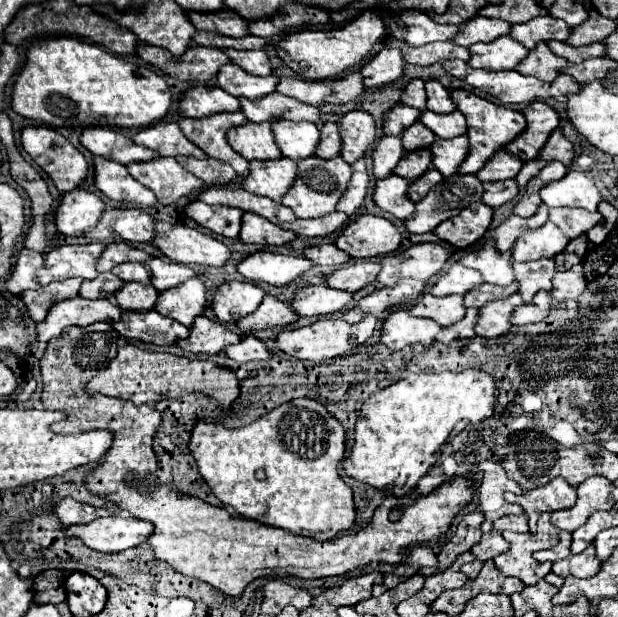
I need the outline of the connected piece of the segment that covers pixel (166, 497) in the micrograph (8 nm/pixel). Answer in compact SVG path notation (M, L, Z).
M106 321L82 329L70 327L68 331L64 331L64 337L48 341L44 357L40 359L44 381L44 409L66 413L68 423L74 427L82 427L84 431L110 429L114 433L114 443L108 449L108 455L86 477L88 489L108 501L114 501L122 509L130 511L134 517L150 521L156 527L154 535L150 535L148 539L156 559L170 563L182 575L210 583L224 595L240 595L250 581L272 575L278 569L284 569L288 575L308 580L344 575L358 567L366 567L372 561L399 564L404 561L406 550L411 545L430 541L446 533L454 515L472 499L470 481L448 481L436 487L426 497L404 499L402 519L390 521L388 515L396 505L396 497L388 497L376 509L368 527L364 527L356 535L320 543L310 537L292 535L284 529L260 525L242 517L232 517L222 507L214 507L196 497L180 495L170 487L158 487L150 491L128 487L124 483L124 477L128 473L136 473L138 479L144 479L146 473L156 471L152 439L160 427L162 417L154 407L136 407L132 401L112 399L98 393L90 395L84 389L86 383L96 377L100 369L108 367L108 363L116 357L116 351L118 333Z

